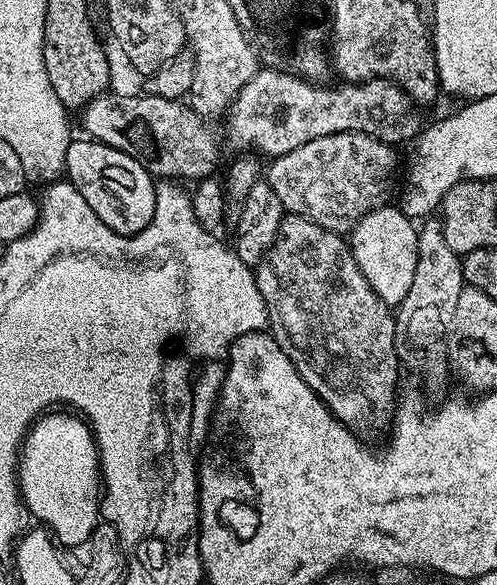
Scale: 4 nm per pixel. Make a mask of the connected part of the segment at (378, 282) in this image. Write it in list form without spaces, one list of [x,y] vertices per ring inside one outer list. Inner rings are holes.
[[[386,205],[367,213],[351,231],[353,256],[371,289],[384,303],[396,305],[407,297],[411,280],[415,278],[415,261],[419,253],[418,228],[414,220],[401,212],[400,206]]]

